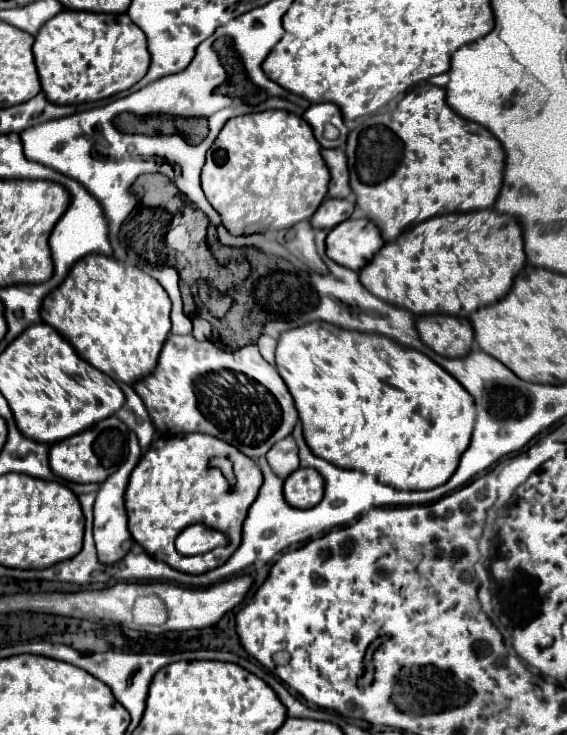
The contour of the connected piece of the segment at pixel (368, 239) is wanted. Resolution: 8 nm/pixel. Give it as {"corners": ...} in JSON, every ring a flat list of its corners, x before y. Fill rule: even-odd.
{"corners":[[347,219,327,235,327,255,353,271,363,269,385,245,377,225,369,219]]}

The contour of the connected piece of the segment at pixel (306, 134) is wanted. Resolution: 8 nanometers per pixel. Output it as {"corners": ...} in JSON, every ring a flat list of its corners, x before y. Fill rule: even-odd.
{"corners":[[261,111,229,119,207,151,207,163,201,173,201,185,207,201,221,215,231,235,251,235,269,229,291,227,315,213,327,195,329,169,321,157,321,145,313,137,307,121,289,111]]}

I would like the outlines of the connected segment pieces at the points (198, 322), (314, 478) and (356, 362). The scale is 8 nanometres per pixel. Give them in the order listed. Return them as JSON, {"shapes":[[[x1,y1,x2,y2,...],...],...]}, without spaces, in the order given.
{"shapes":[[[193,317,193,337,199,341,205,341,211,337,211,325,203,317]],[[297,469,285,479,283,495,291,507,311,509,323,499,325,481,315,469]],[[315,321,315,323,303,325,303,327,285,331,281,335,279,345,277,345,277,369,279,369,279,375,283,377,283,381,287,383,289,391,291,391,291,395,295,399,295,405,297,405,297,411,299,411,299,419,303,423,303,435,305,435,305,441,309,445,309,449,317,457,321,457,321,459,325,459,325,461,329,461,329,463,333,463,337,467,363,471,367,475,377,477,377,481,381,481,385,485,393,485,397,489,421,491,421,489,433,489,433,487,443,485,455,473,455,469,459,465,459,457,469,445,471,431,473,431,473,425,475,425,475,403,473,403,473,397,467,393,467,389,453,375,449,375,445,369,441,369,427,355,423,355,421,351,409,349,409,347,403,347,403,345,395,343,393,339,389,339,389,337,369,335,369,333,361,333,361,331,347,331,347,329,335,327,335,325,329,325,329,323,323,323,323,321]]]}

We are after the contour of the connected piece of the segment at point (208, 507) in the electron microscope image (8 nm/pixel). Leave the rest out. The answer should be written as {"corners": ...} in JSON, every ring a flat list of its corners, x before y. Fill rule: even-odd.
{"corners":[[203,433,175,435,167,439,157,439,151,443,149,451,141,457,137,467,133,469,127,489,125,489,125,509,129,515,129,531,133,539,147,551,155,561,167,563,169,567,201,575,219,565,223,565,241,543,241,525,247,517,249,505,255,501,259,487,263,483,261,469,253,459,243,455,233,445],[209,457,227,457,235,465,235,489,229,489,227,479,219,469,209,469],[205,523,209,527,221,527,229,537,227,547,216,547,209,553,197,557,183,557,175,549,175,537,187,525]]}

